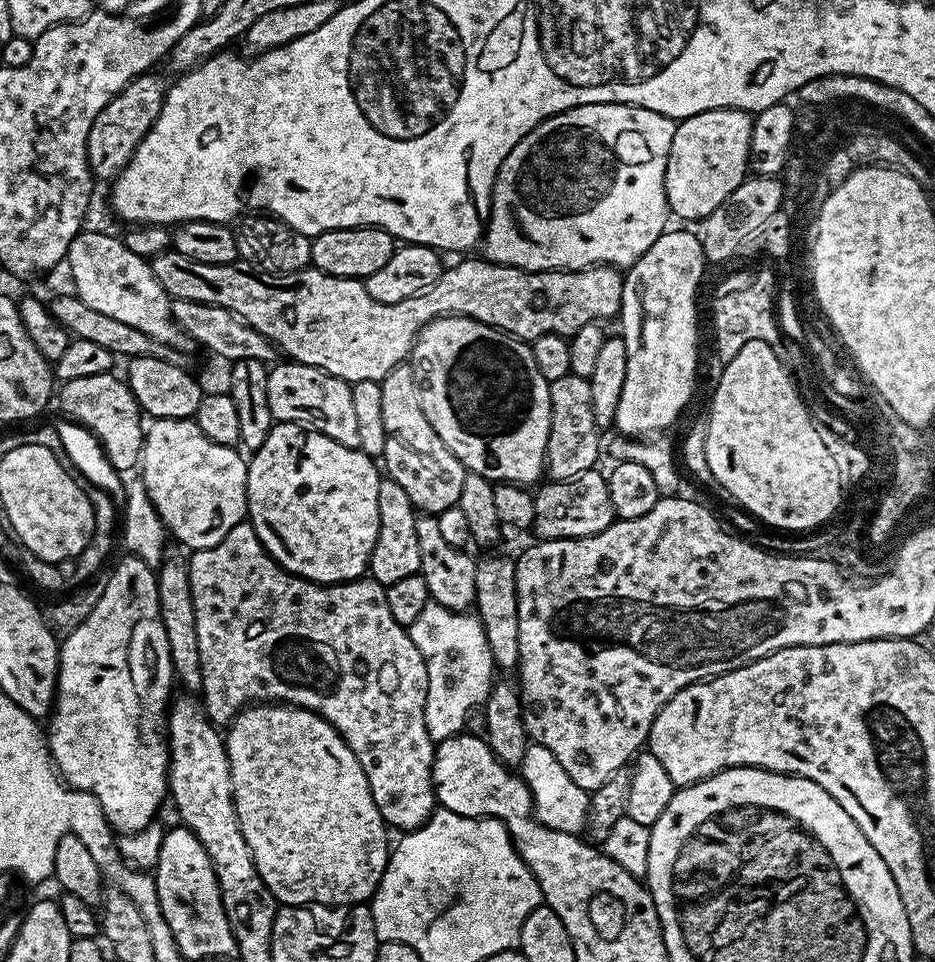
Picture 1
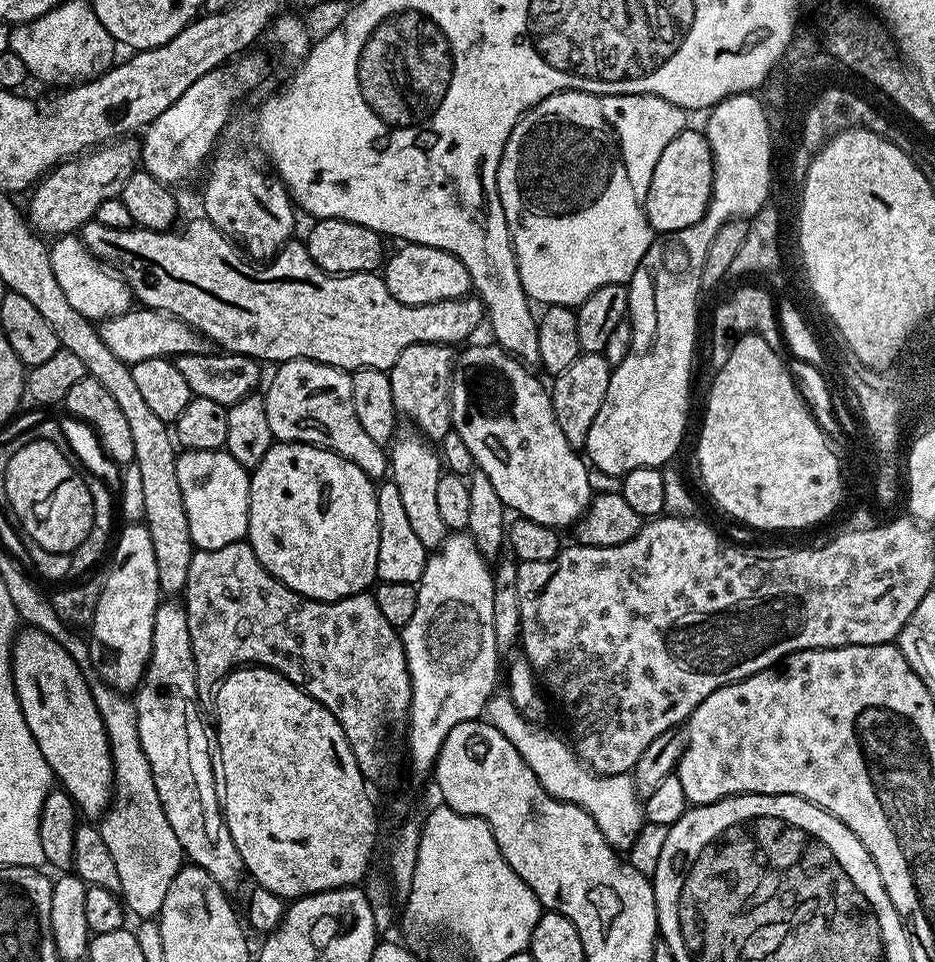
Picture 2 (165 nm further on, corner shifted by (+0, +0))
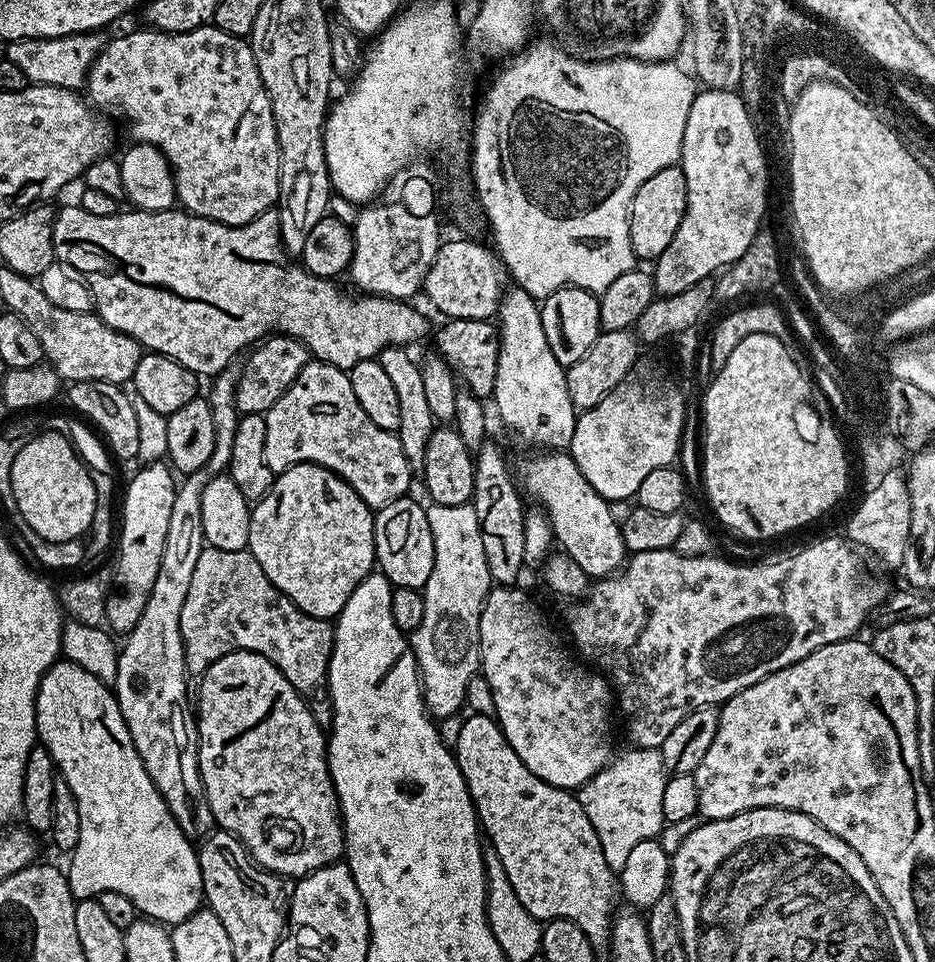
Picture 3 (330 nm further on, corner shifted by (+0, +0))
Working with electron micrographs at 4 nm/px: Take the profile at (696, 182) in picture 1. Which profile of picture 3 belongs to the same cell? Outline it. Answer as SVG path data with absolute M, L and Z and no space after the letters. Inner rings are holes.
M678 166L658 170L654 178L646 178L642 186L638 186L638 194L634 194L628 221L630 222L630 246L634 250L637 261L654 262L674 242L674 234L678 234L678 226L682 222L682 214L686 210L686 174Z

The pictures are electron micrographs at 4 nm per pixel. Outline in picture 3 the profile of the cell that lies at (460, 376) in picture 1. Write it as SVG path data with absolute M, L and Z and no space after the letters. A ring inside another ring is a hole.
M548 450L526 461L522 488L541 504L537 505L548 517L555 543L586 570L589 578L603 578L621 571L626 559L621 521L610 514L609 501L603 500L598 490L586 482L586 474L578 470L567 451Z

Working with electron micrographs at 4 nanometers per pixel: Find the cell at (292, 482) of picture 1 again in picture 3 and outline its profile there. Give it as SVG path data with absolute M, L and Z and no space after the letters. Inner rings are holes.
M295 464L273 479L270 490L250 508L247 551L258 558L258 566L279 592L286 594L306 614L331 621L339 616L350 594L373 571L376 564L373 509L358 498L337 472L317 464Z

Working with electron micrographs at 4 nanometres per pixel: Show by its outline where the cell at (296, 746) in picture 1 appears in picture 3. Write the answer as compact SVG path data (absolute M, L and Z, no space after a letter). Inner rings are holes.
M231 652L218 658L218 662L211 664L204 671L203 676L199 677L198 684L200 684L200 716L198 712L198 719L195 721L200 746L198 766L213 821L223 831L238 837L260 867L265 868L268 872L275 872L281 878L289 878L288 876L299 878L319 868L325 868L327 864L337 863L344 856L344 821L340 818L340 803L336 801L336 791L328 769L326 732L320 727L320 723L316 721L312 711L308 709L308 701L303 700L296 693L294 686L290 686L290 682L274 664L257 652Z

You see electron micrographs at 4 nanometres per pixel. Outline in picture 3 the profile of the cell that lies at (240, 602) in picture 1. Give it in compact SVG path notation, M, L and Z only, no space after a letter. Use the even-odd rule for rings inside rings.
M206 546L202 554L198 554L194 574L190 574L190 590L186 590L186 603L182 605L180 629L189 677L203 676L211 664L231 652L257 652L274 664L296 693L308 701L308 709L320 727L331 729L328 663L334 639L333 625L306 614L286 598L286 594L279 592L251 552Z

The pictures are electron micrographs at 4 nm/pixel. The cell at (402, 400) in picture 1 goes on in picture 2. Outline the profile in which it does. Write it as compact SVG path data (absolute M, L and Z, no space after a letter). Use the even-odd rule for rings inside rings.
M446 344L406 346L406 350L398 354L398 362L394 362L394 366L387 369L397 413L403 419L405 416L416 432L432 442L440 442L446 433L453 431L450 399L454 371L452 352L453 349Z

